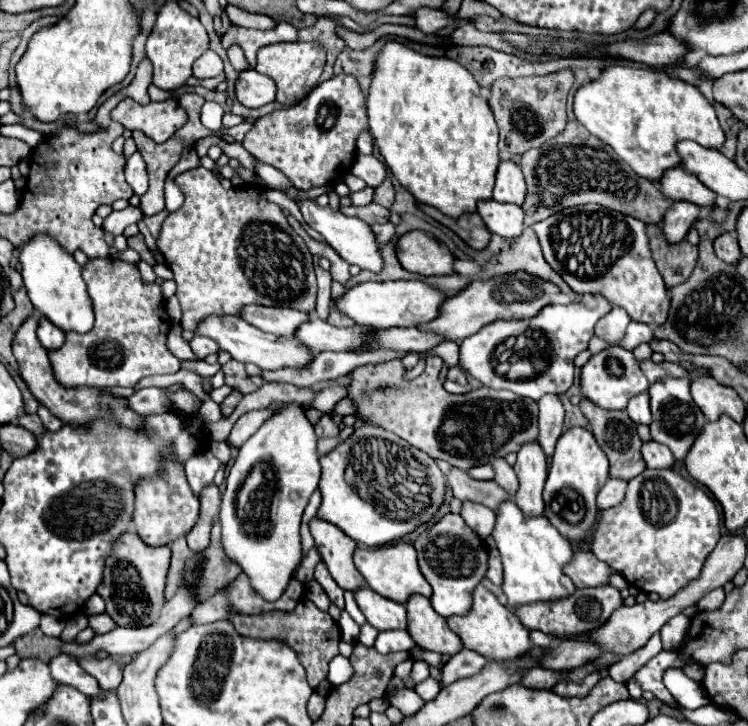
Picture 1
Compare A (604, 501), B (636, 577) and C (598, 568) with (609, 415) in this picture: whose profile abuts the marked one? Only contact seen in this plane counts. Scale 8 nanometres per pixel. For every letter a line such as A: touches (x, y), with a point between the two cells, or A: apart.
A: touches (619, 477)
B: touches (638, 474)
C: apart

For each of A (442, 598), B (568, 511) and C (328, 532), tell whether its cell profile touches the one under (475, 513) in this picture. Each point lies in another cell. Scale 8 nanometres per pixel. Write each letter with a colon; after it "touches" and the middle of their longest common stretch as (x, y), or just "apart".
A: touches (471, 528)
B: apart
C: apart

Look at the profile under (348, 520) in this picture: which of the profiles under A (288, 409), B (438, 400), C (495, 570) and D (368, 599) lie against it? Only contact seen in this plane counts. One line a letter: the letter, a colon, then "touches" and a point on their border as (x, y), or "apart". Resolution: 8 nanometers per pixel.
A: touches (320, 471)
B: touches (400, 437)
C: apart
D: apart

